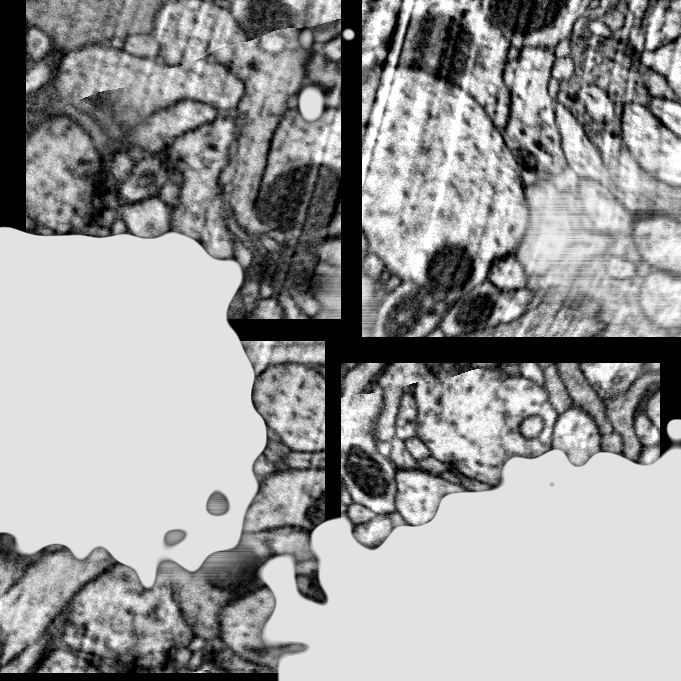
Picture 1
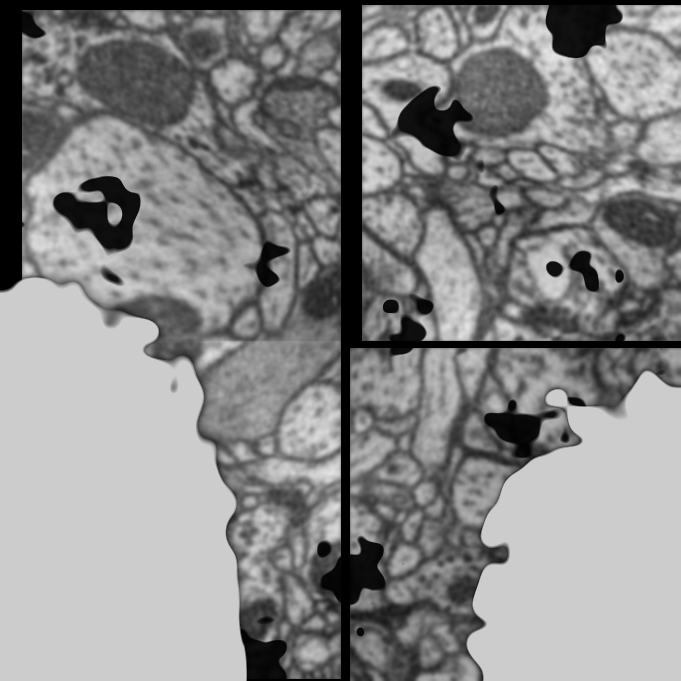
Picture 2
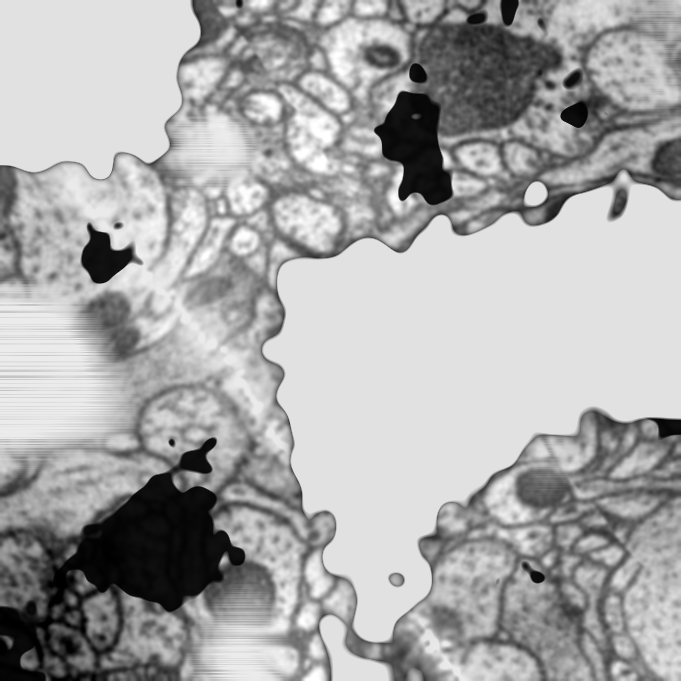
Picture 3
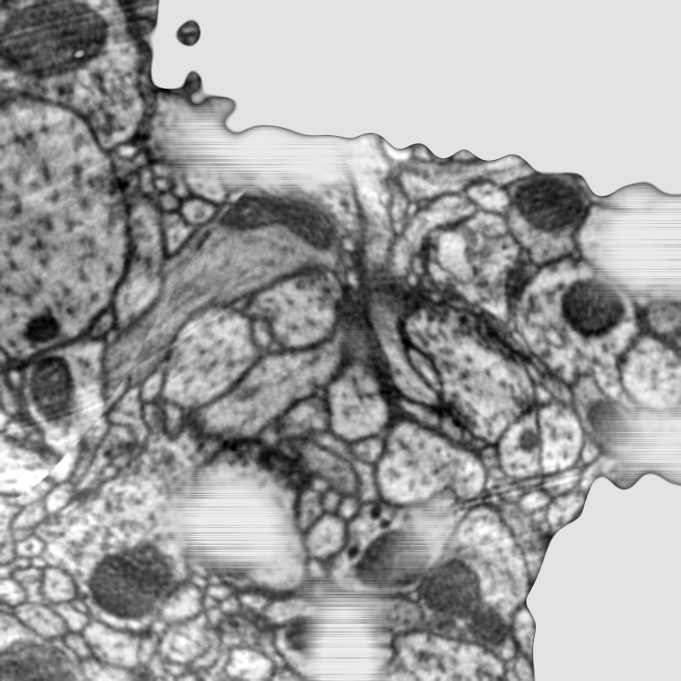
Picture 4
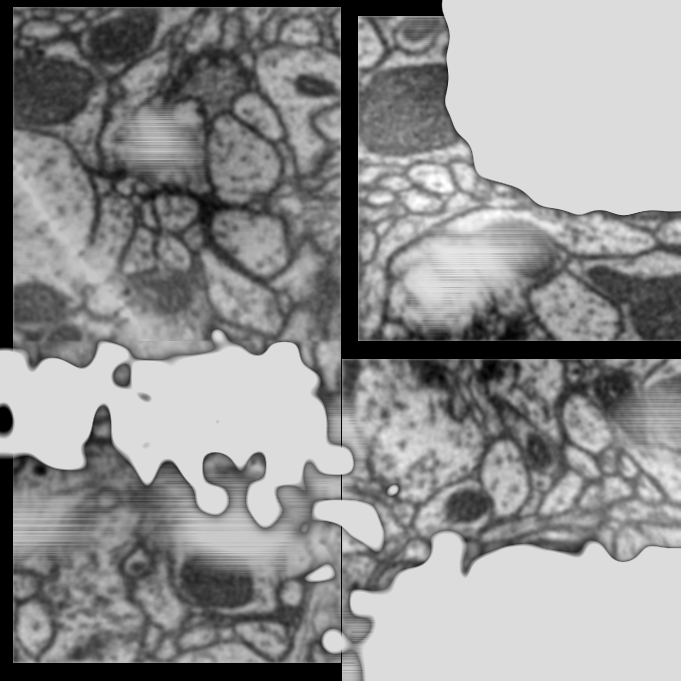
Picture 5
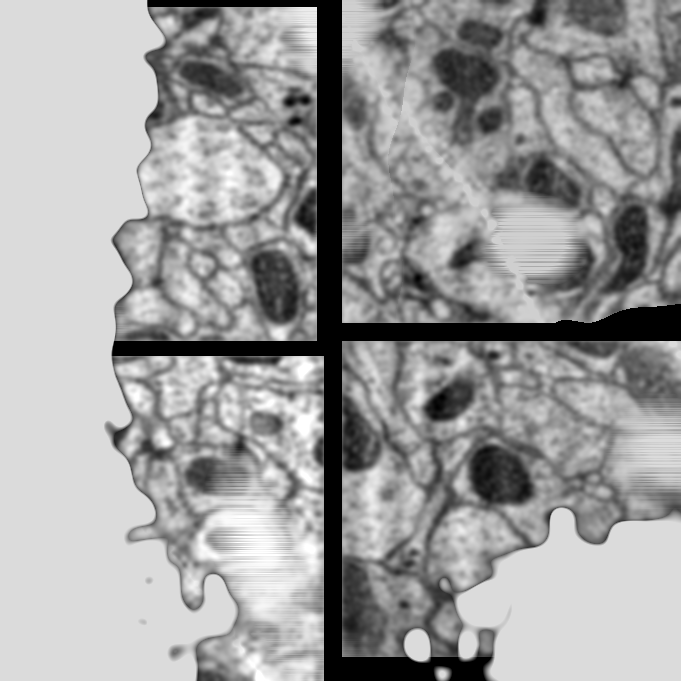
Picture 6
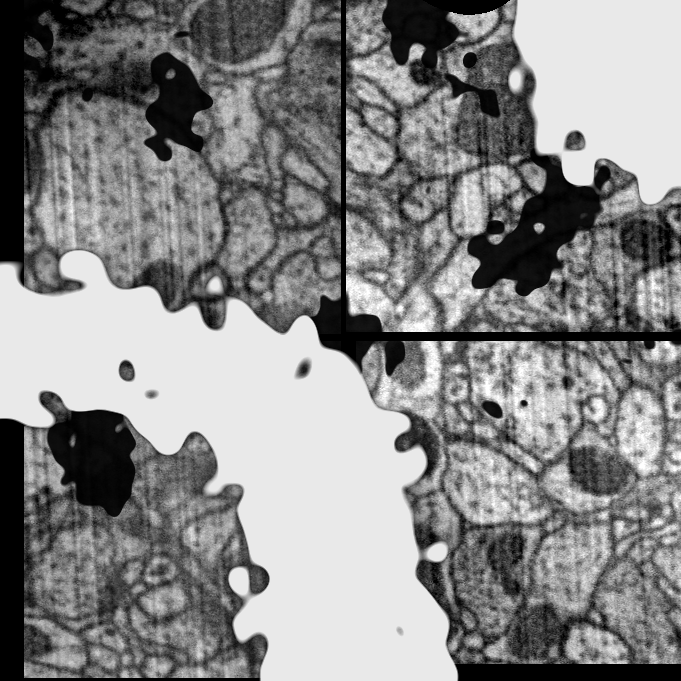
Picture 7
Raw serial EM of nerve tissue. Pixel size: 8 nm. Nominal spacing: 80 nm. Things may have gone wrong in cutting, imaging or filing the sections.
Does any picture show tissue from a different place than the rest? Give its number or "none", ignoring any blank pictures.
6

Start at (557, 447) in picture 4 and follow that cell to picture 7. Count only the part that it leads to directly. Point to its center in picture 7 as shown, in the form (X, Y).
(639, 426)

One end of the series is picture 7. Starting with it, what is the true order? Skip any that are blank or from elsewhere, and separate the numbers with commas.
7, 1, 3, 5, 2, 4

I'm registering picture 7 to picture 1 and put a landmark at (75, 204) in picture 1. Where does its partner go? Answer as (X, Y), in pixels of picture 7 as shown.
(90, 594)

